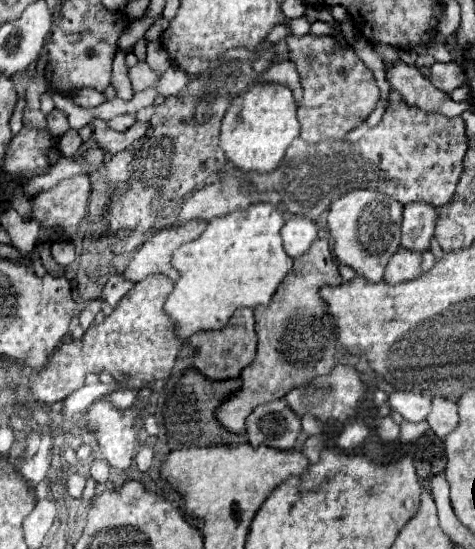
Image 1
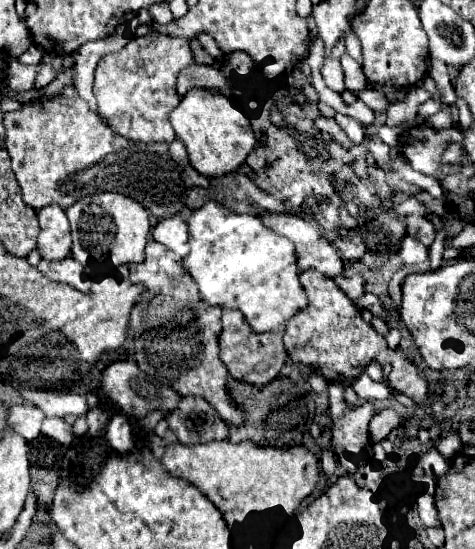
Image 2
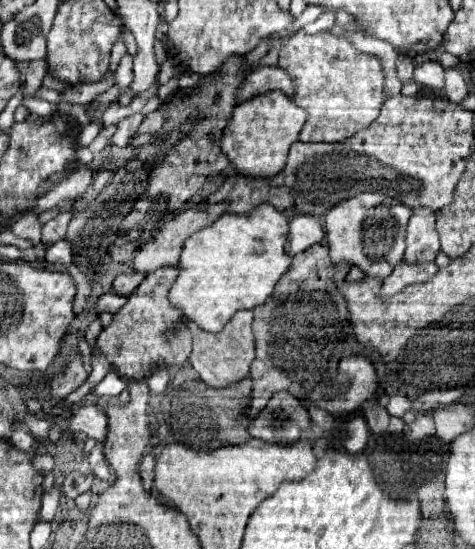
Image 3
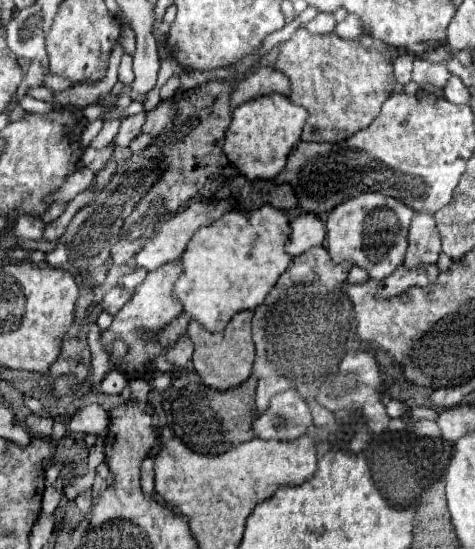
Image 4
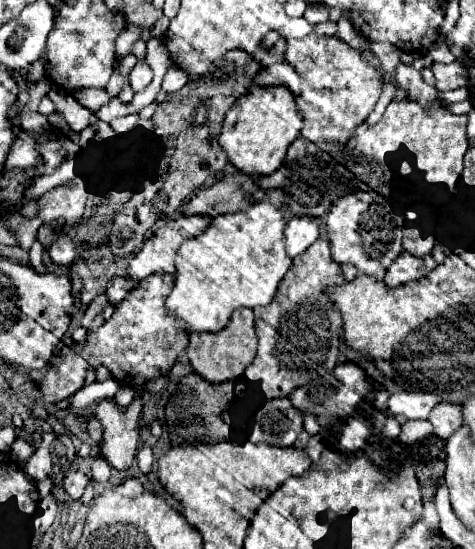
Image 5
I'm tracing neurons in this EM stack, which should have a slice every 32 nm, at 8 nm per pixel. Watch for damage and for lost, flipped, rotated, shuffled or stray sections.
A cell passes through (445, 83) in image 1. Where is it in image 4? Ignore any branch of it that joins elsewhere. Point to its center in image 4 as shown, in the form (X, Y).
(455, 92)

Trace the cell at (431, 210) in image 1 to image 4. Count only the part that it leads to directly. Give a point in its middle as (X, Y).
(424, 239)

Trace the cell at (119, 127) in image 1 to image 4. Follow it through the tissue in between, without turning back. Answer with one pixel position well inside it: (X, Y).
(131, 127)

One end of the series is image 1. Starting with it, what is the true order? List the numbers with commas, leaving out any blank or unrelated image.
1, 5, 2, 3, 4

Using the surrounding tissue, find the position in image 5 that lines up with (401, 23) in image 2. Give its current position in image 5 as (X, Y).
(73, 23)

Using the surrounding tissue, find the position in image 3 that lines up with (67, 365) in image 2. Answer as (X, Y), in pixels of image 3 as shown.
(407, 365)

